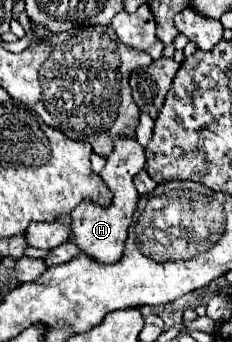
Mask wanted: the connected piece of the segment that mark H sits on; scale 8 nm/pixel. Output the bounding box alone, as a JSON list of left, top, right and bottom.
[69,138,145,264]

